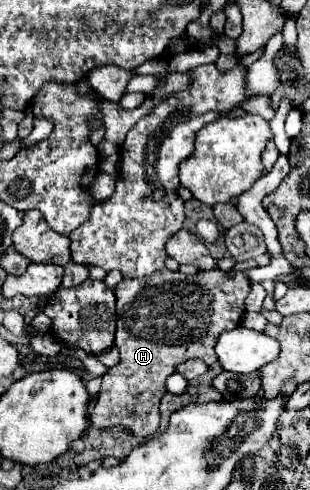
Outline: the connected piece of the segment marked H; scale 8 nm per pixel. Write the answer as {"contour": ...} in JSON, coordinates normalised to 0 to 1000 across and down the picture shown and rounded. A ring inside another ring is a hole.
{"contour":[[[542,547],[490,559],[490,567],[432,567],[394,571],[368,588],[374,600],[374,641],[381,641],[381,673],[374,673],[374,710],[387,714],[387,743],[355,751],[329,767],[329,792],[316,812],[290,837],[290,861],[310,873],[361,873],[394,869],[439,890],[490,890],[510,882],[516,865],[516,812],[535,804],[535,771],[568,755],[568,747],[594,735],[639,731],[665,747],[690,747],[703,727],[690,718],[690,702],[703,686],[729,673],[755,673],[774,665],[774,645],[787,641],[787,612],[806,596],[806,567],[794,559],[761,559],[735,567],[716,551],[639,555],[626,563],[600,563],[587,555],[548,555]]]}

